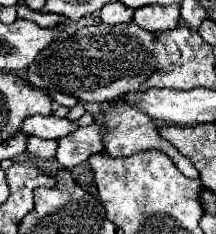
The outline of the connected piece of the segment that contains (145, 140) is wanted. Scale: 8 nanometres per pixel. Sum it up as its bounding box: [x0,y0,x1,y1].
[95,104,199,178]

